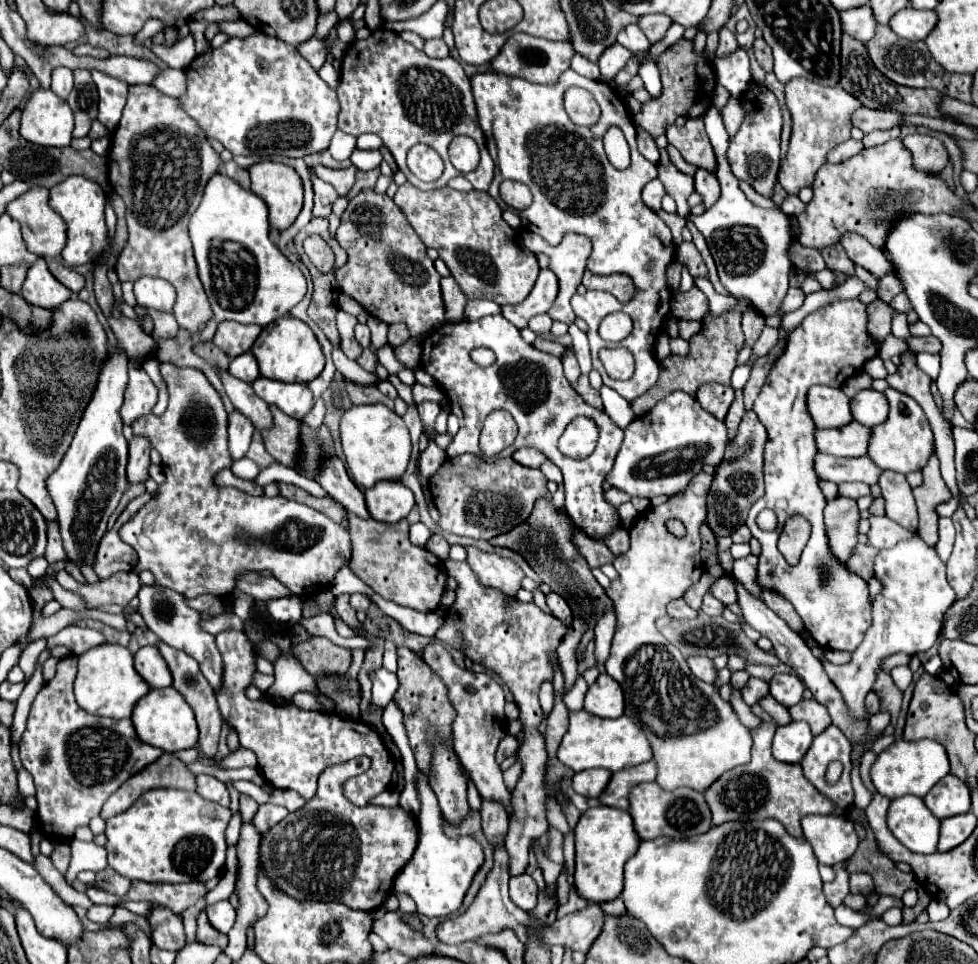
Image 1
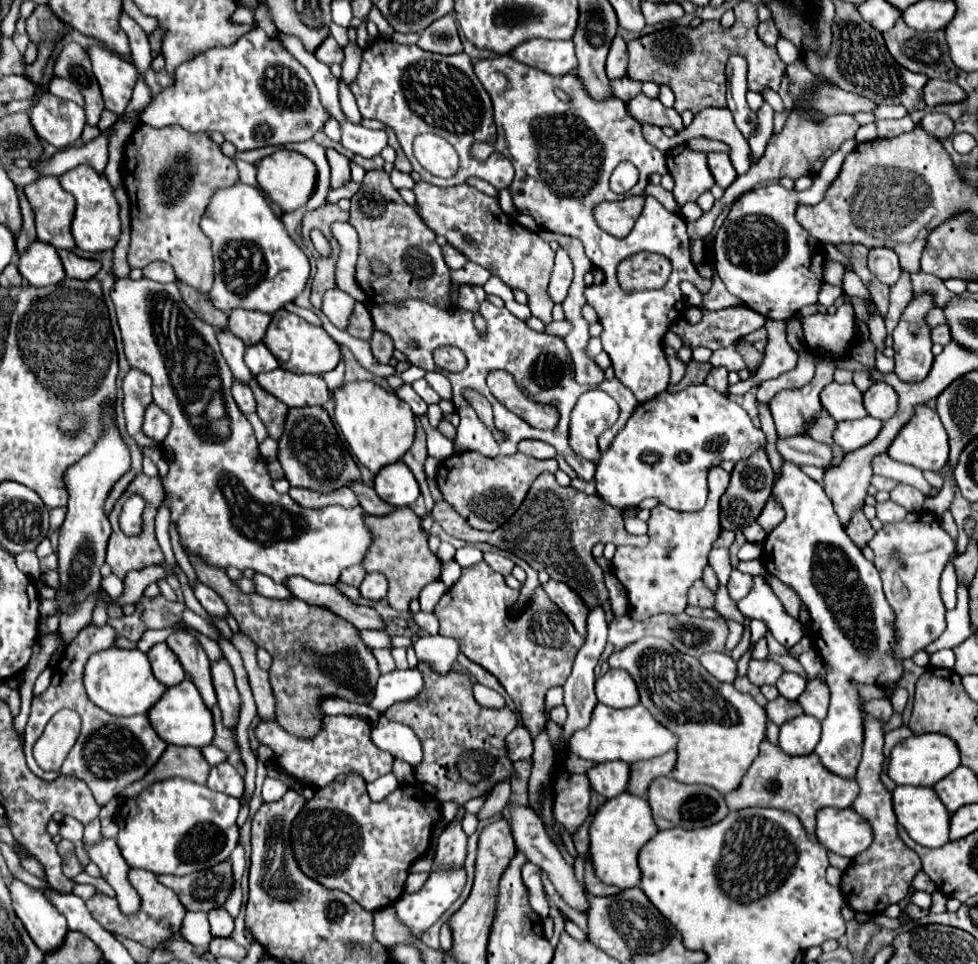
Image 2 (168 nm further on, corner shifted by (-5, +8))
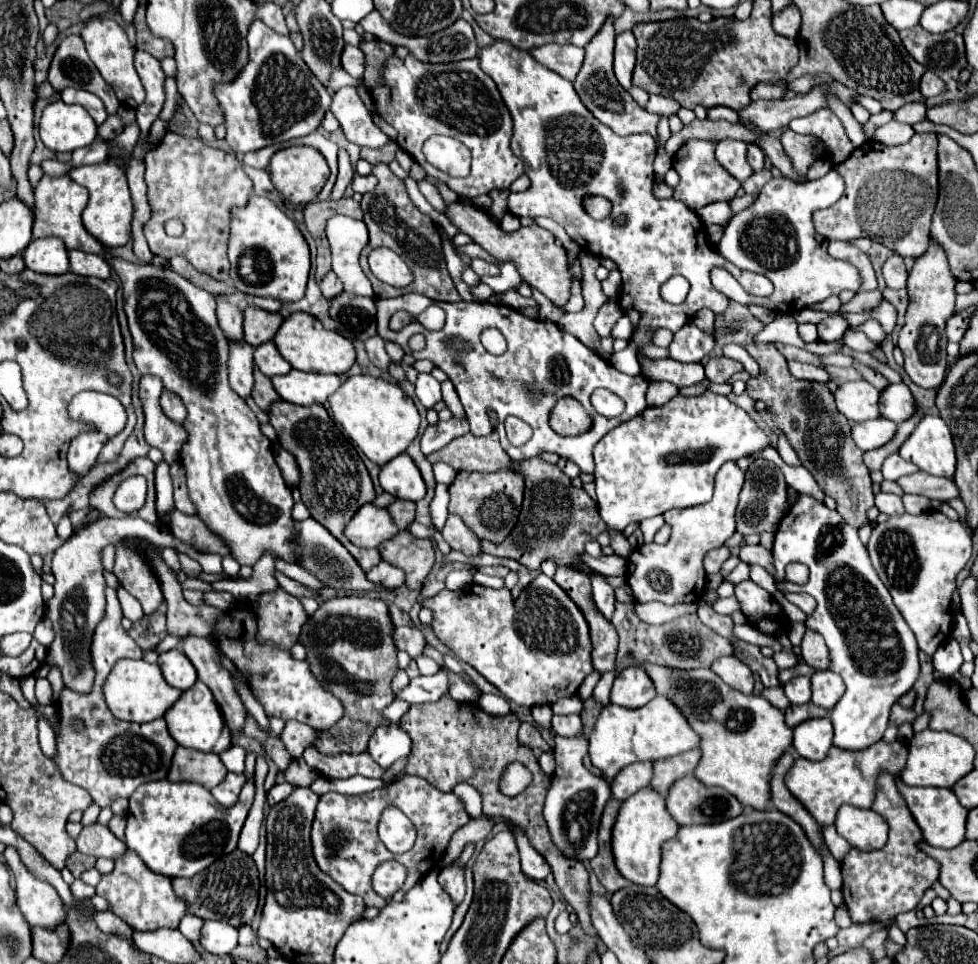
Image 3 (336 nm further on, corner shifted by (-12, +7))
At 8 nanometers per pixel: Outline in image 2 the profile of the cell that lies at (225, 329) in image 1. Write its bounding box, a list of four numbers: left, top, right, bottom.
[229,308,271,346]

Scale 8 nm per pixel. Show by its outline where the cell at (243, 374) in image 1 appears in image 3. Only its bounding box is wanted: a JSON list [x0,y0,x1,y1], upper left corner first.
[254,341,292,377]

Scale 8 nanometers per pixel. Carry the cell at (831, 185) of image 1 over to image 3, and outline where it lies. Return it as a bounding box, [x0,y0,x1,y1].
[814,133,938,257]

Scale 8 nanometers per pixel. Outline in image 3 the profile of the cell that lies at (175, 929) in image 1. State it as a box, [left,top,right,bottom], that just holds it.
[96,851,186,931]

